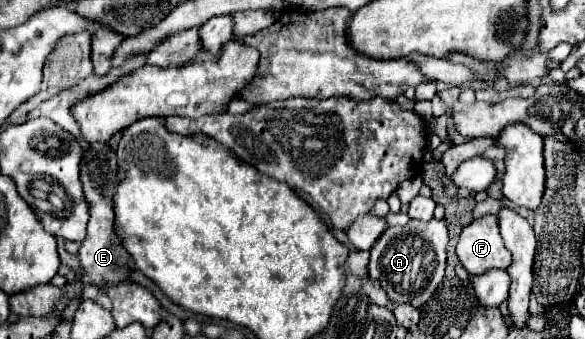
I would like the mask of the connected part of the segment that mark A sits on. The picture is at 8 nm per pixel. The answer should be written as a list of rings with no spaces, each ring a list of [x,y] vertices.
[[[412,219],[404,227],[388,227],[382,237],[374,243],[368,277],[378,281],[386,291],[392,303],[410,303],[422,307],[436,293],[434,289],[442,283],[446,267],[446,245],[448,245],[448,227],[444,221],[416,221]]]

